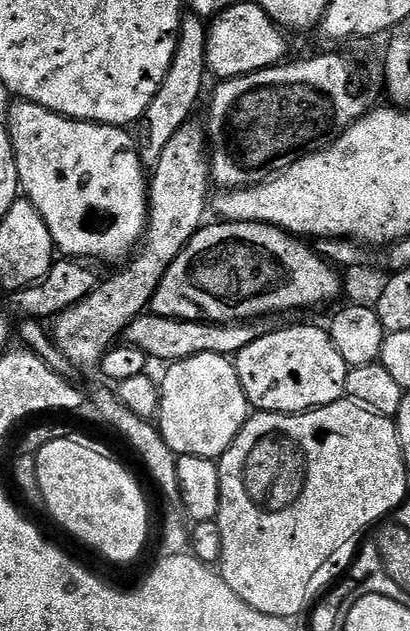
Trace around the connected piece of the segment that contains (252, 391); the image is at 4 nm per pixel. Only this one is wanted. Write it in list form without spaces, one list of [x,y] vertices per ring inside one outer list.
[[[295,324],[292,328],[283,328],[283,326],[276,327],[274,332],[259,336],[257,342],[249,342],[249,346],[245,346],[245,350],[241,350],[238,356],[234,357],[233,360],[237,374],[239,375],[239,381],[241,386],[245,390],[245,398],[247,399],[248,405],[252,409],[261,412],[309,412],[312,408],[324,408],[329,406],[333,402],[344,399],[345,396],[345,378],[347,377],[347,363],[345,358],[341,358],[341,354],[337,354],[337,346],[333,346],[331,341],[330,331],[326,327],[318,328],[315,324]]]

